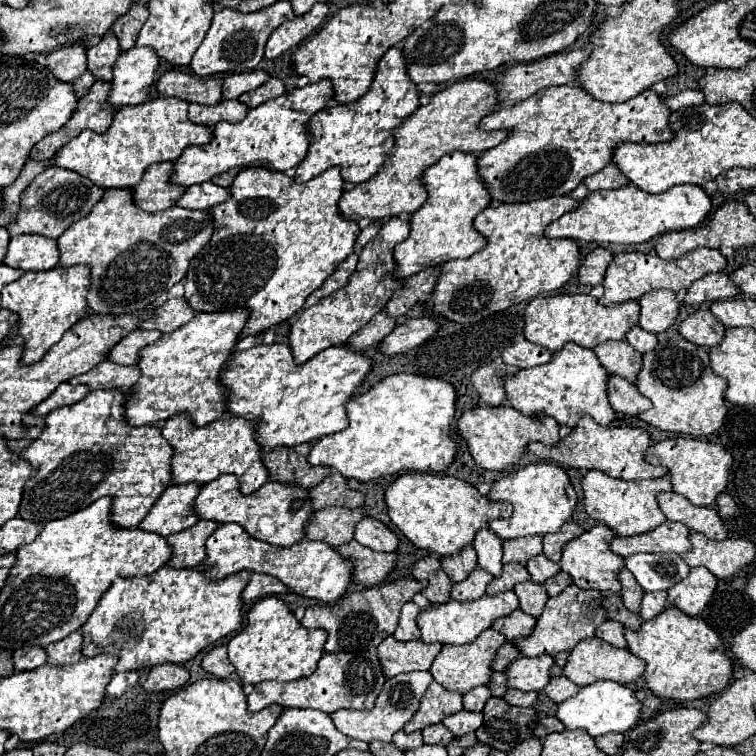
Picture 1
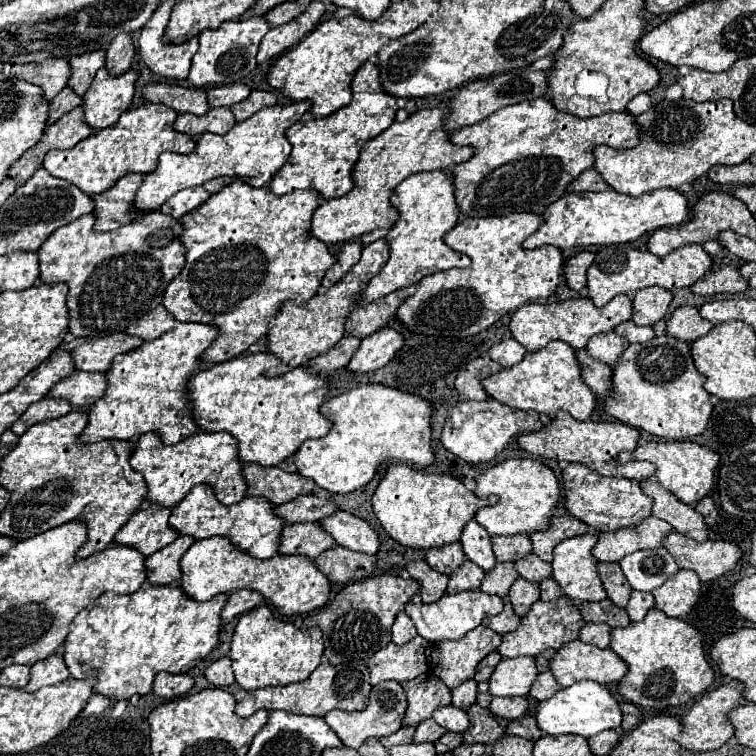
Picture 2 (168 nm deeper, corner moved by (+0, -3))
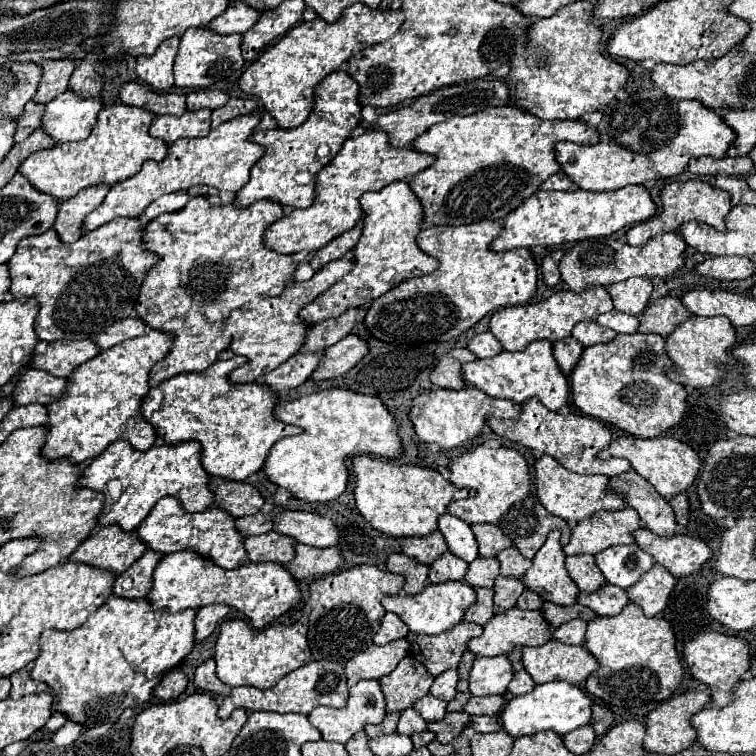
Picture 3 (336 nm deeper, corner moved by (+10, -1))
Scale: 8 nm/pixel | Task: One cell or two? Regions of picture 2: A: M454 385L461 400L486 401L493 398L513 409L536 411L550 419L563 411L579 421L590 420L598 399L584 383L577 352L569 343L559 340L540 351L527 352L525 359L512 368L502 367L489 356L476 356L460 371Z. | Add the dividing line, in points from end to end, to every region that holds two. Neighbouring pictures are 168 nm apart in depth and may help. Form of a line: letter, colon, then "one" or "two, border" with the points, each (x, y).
A: two, border (504, 368), (490, 374), (481, 383), (489, 397)

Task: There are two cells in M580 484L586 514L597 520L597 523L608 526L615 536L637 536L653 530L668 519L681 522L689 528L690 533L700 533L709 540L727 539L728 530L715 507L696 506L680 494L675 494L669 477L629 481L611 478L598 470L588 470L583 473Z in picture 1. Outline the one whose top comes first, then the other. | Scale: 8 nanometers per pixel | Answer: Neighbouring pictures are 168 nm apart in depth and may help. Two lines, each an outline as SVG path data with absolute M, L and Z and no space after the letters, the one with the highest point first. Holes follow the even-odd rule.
M588 470L583 473L580 484L586 514L597 520L597 523L608 526L615 536L637 536L667 520L659 508L657 497L660 492L672 491L669 477L629 481L611 478L598 470Z
M674 491L660 492L657 500L664 516L673 522L681 522L690 533L700 533L714 541L727 539L728 530L715 507L696 506Z

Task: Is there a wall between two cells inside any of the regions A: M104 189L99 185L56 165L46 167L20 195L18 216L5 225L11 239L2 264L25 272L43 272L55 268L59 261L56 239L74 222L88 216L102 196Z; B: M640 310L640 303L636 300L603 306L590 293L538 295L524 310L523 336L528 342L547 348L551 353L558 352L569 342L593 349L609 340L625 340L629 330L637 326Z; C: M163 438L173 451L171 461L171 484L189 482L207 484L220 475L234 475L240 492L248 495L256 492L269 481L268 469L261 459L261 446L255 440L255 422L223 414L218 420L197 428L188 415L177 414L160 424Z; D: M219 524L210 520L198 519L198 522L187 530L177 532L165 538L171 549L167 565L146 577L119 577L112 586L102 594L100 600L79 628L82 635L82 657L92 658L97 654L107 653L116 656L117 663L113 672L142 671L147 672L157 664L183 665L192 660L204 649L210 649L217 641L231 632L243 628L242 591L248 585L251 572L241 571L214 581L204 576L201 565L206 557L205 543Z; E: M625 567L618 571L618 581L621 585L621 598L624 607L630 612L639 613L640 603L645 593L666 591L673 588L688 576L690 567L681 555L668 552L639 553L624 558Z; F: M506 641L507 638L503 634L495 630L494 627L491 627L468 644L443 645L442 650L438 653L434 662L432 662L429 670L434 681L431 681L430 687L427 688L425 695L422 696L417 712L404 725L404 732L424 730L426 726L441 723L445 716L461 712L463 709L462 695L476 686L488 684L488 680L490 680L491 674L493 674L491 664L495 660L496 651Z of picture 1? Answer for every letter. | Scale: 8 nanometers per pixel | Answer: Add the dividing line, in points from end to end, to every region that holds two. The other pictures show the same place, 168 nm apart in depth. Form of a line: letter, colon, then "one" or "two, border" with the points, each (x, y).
A: two, border (11, 237), (18, 234), (31, 233), (55, 239)
B: one
C: one
D: two, border (166, 565), (176, 568), (200, 567)
E: two, border (624, 567), (635, 579), (645, 592)
F: two, border (434, 681), (447, 689), (457, 691), (461, 695)

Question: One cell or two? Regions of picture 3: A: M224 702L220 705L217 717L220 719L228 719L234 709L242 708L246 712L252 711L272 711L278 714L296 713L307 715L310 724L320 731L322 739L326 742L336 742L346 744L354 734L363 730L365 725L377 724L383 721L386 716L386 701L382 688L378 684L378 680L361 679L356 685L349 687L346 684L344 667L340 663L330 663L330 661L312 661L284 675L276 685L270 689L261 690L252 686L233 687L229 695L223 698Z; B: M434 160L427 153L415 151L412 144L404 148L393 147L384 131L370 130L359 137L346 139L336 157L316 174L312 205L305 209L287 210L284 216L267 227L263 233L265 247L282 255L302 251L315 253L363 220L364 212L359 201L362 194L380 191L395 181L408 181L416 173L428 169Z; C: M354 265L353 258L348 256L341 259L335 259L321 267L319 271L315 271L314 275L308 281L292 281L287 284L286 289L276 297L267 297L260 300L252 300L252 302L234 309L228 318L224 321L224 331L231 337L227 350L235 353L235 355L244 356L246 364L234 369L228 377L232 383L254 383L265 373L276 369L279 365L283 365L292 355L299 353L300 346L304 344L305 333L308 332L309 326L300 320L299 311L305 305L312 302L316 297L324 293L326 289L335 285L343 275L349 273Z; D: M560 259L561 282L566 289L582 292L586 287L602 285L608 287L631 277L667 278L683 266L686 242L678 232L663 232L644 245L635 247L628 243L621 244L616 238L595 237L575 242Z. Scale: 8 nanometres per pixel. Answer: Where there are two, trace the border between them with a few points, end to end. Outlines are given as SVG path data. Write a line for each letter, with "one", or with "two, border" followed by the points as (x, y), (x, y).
A: two, border (349, 687), (347, 689), (348, 696), (343, 706), (319, 705), (307, 715)
B: one
C: one
D: one

